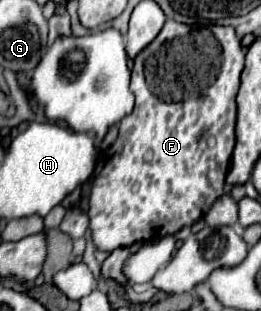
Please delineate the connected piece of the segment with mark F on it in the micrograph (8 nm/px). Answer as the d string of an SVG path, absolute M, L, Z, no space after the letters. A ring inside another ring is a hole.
M167 20L157 38L135 56L131 70L135 108L119 122L119 136L97 160L91 182L87 214L93 242L99 250L113 252L121 246L133 246L135 242L175 234L183 226L191 226L203 218L211 204L225 192L225 174L235 148L235 94L243 64L245 50L233 26L207 26L193 30L189 24L175 20ZM203 128L209 132L203 142L197 142L195 136Z

